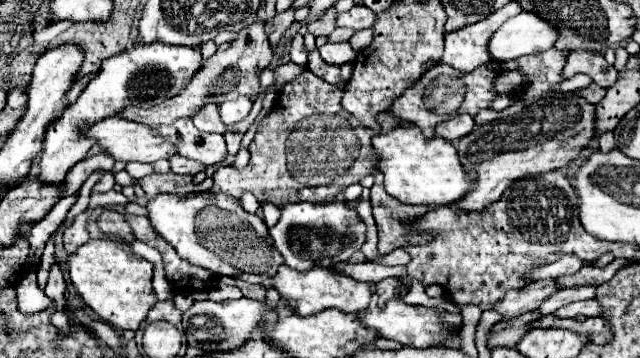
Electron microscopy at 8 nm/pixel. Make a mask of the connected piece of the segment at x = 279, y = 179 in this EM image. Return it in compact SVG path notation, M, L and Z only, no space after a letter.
M303 70L303 74L299 74L295 80L287 82L283 86L283 90L279 92L279 102L277 102L275 110L263 120L255 140L251 142L249 164L243 170L219 166L219 170L213 174L215 184L213 184L211 192L213 194L223 192L233 198L239 198L243 194L243 190L249 190L255 194L259 204L271 202L277 208L283 208L285 204L293 204L293 202L319 204L319 202L335 200L337 194L343 192L343 188L339 184L333 184L333 186L313 184L313 188L299 188L299 176L297 176L297 172L293 172L293 168L289 168L289 154L285 150L285 144L289 142L289 132L293 132L293 124L297 124L297 120L305 120L305 116L313 116L313 112L337 112L337 116L347 116L347 112L339 104L341 96L343 96L341 88L325 82L323 78L315 76L309 70Z

